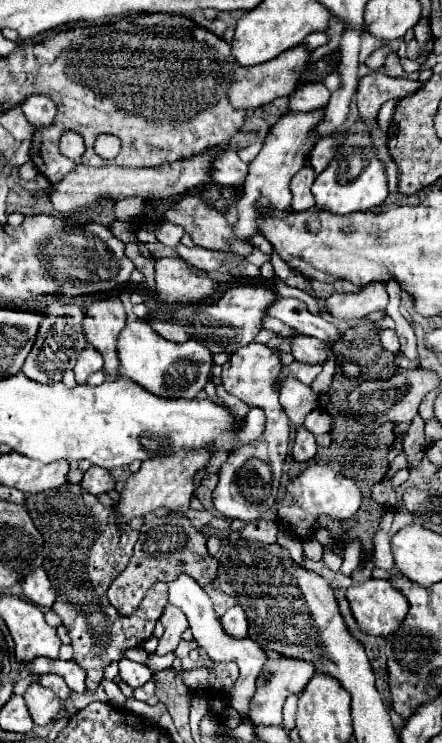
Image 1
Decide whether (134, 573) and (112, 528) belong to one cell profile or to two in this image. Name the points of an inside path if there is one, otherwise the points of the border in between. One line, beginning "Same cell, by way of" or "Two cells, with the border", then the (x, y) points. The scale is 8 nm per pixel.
Two cells, with the border (145, 518), (145, 523), (140, 529), (128, 566), (120, 573), (120, 576), (114, 579), (107, 592), (108, 601), (116, 608)

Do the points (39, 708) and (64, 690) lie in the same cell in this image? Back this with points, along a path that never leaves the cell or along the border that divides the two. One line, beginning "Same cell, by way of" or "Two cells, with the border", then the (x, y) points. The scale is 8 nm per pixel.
Two cells, with the border (39, 682), (40, 685), (47, 687), (49, 690), (52, 690), (61, 700), (63, 700)

